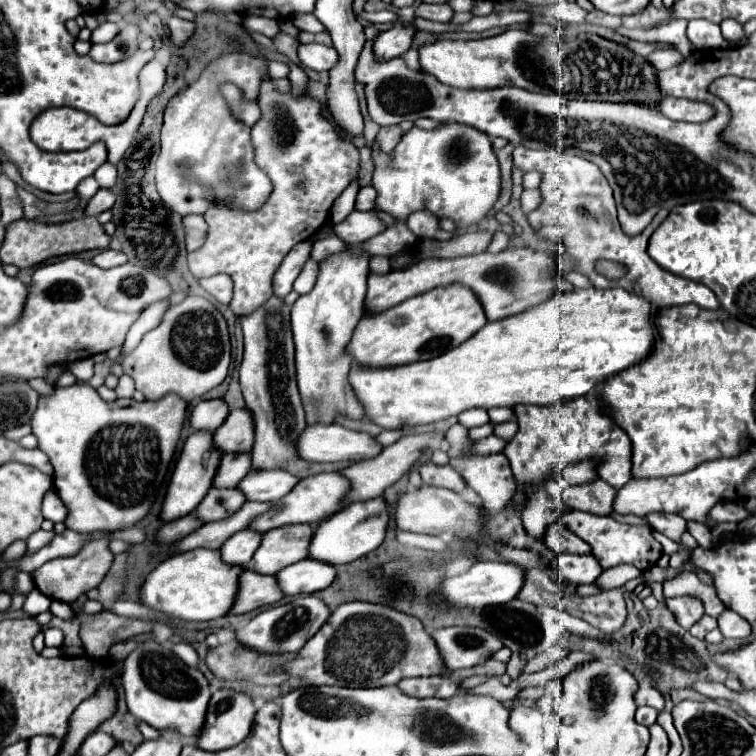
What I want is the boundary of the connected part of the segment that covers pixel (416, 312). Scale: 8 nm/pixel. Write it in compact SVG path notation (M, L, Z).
M453 284L447 288L435 288L377 316L363 316L347 346L347 354L353 356L355 364L365 368L391 368L431 360L471 338L485 326L485 322L487 316L481 302L467 286Z

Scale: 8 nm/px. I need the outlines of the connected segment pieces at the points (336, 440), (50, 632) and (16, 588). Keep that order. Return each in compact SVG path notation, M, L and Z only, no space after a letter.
M311 424L295 442L297 456L307 462L365 460L381 452L381 446L365 432L347 430L339 424Z
M47 628L45 646L63 646L63 632L59 628Z
M19 572L17 574L17 578L15 578L15 582L13 582L13 592L11 594L21 594L21 596L25 596L27 592L31 592L35 586L33 586L33 578L31 578L31 574L27 574L27 572Z

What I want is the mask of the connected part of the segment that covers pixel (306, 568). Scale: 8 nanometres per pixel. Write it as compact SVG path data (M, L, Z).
M299 560L283 570L279 570L277 586L285 596L311 594L327 588L335 578L335 566L325 566L321 562Z

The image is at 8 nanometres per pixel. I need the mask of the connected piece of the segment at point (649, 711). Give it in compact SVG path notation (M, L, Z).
M639 706L637 712L635 712L635 720L643 726L655 724L655 718L657 718L657 710L651 708L651 706Z

